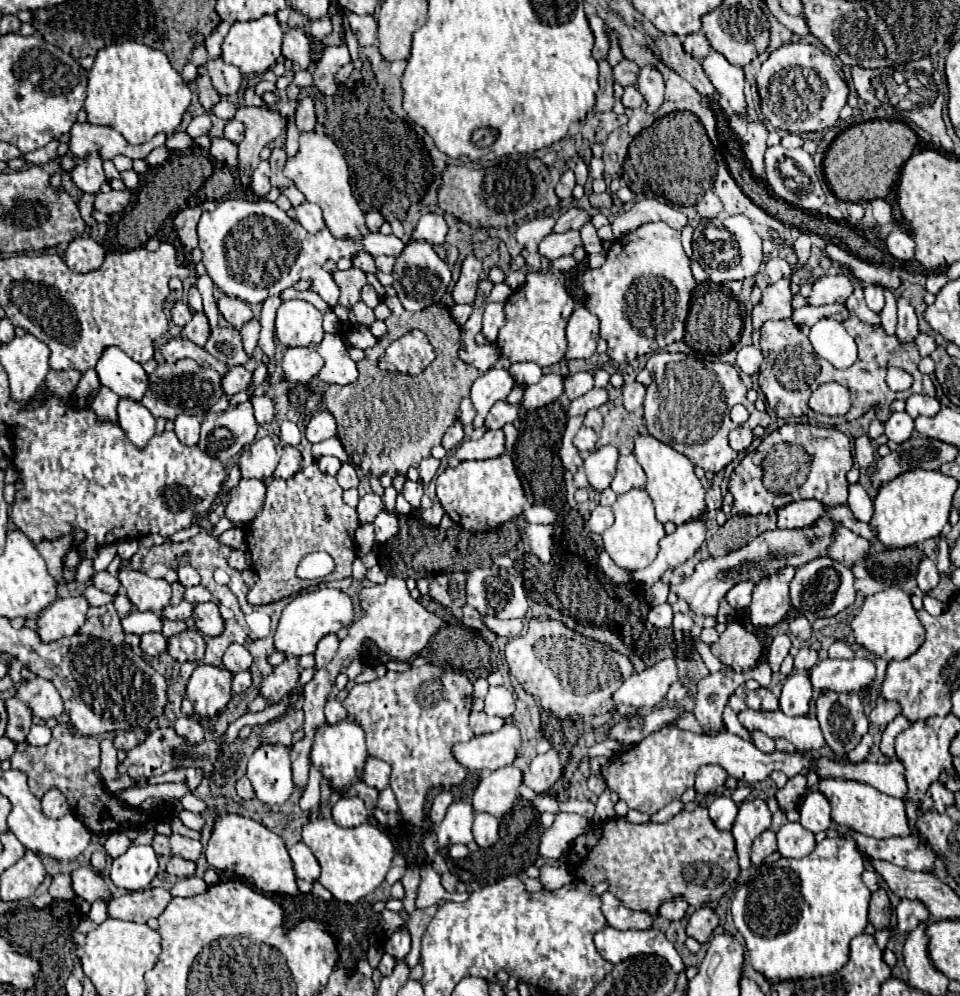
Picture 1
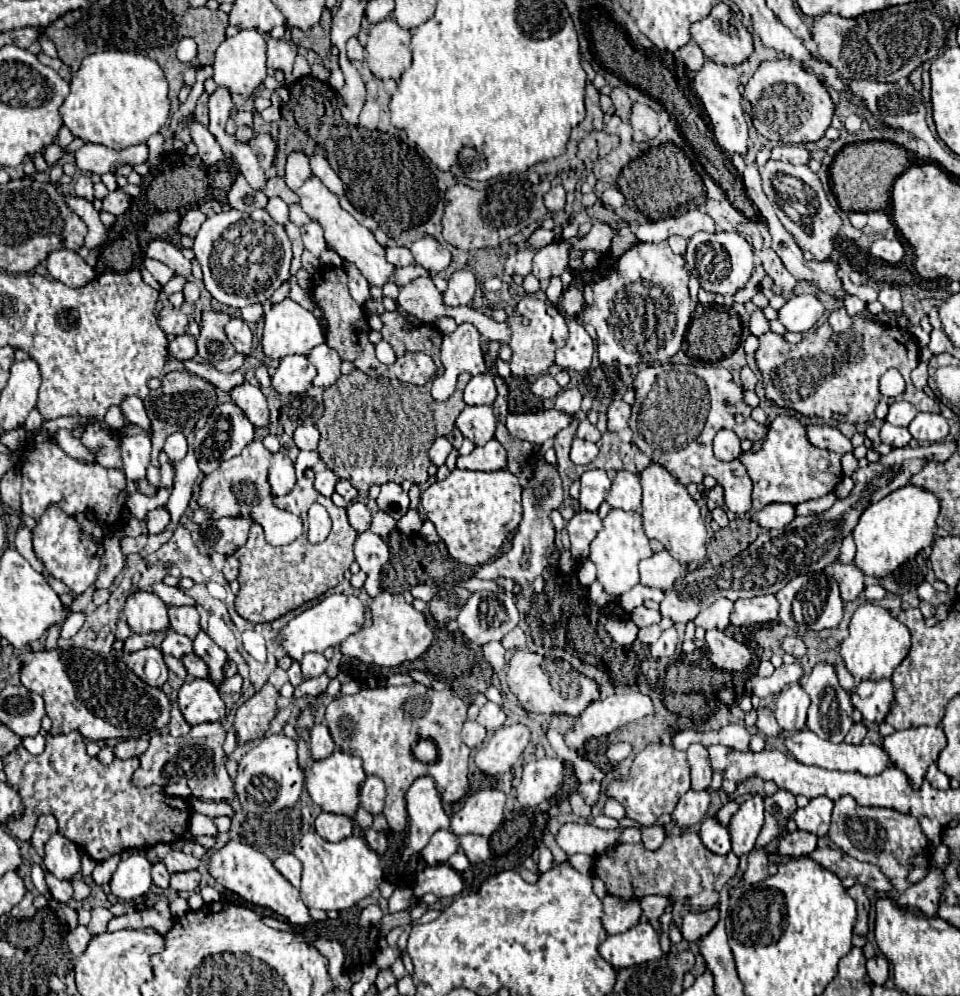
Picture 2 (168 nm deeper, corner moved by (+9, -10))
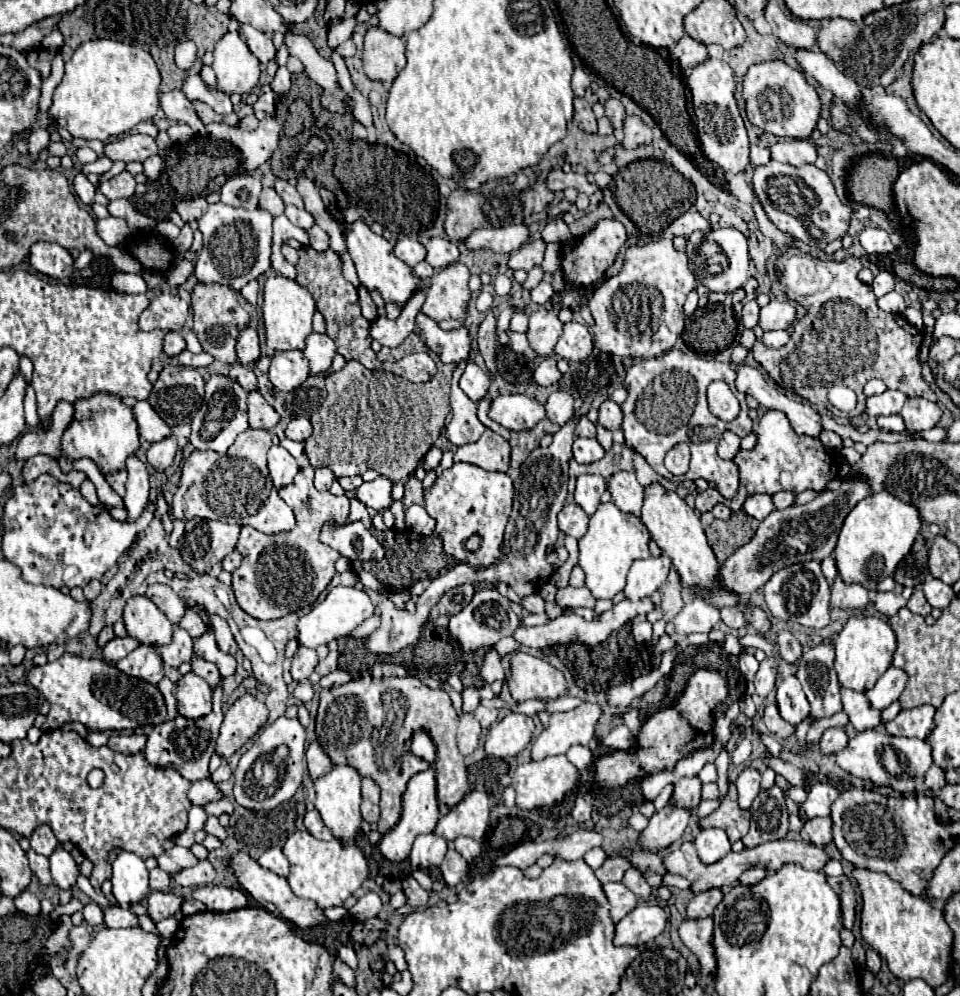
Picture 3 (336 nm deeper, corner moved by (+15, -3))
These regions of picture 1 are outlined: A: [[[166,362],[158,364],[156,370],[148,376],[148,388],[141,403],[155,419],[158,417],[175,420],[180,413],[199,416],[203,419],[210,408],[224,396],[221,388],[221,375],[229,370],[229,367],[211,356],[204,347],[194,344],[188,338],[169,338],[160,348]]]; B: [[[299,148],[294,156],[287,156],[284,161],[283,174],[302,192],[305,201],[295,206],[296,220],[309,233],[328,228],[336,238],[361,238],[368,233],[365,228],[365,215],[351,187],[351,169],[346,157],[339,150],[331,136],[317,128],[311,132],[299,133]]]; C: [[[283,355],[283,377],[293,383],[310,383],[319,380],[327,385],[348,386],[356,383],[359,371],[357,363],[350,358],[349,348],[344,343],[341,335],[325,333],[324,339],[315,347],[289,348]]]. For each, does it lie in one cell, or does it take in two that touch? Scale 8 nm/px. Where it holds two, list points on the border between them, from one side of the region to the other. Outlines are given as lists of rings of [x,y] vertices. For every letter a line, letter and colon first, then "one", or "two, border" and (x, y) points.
A: two, border (166, 362), (172, 362), (182, 357), (191, 357), (201, 365), (214, 369), (220, 375)
B: two, border (305, 201), (311, 201), (317, 205), (321, 211), (325, 227)
C: two, border (315, 347), (315, 351), (323, 360), (323, 365), (316, 374), (316, 379)

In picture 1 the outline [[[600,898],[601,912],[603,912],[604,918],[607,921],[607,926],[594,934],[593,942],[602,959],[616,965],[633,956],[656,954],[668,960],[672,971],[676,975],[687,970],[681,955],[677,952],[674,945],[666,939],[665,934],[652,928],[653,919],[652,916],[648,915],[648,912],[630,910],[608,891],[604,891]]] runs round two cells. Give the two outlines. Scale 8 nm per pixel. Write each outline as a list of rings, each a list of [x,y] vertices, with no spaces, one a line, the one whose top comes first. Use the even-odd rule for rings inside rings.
[[[604,891],[600,898],[601,912],[607,921],[607,926],[621,931],[652,928],[653,919],[648,915],[648,912],[630,910],[608,891]]]
[[[606,926],[594,934],[593,942],[602,959],[613,965],[633,956],[656,954],[668,960],[676,975],[685,972],[687,967],[681,955],[666,938],[655,928],[621,931]]]

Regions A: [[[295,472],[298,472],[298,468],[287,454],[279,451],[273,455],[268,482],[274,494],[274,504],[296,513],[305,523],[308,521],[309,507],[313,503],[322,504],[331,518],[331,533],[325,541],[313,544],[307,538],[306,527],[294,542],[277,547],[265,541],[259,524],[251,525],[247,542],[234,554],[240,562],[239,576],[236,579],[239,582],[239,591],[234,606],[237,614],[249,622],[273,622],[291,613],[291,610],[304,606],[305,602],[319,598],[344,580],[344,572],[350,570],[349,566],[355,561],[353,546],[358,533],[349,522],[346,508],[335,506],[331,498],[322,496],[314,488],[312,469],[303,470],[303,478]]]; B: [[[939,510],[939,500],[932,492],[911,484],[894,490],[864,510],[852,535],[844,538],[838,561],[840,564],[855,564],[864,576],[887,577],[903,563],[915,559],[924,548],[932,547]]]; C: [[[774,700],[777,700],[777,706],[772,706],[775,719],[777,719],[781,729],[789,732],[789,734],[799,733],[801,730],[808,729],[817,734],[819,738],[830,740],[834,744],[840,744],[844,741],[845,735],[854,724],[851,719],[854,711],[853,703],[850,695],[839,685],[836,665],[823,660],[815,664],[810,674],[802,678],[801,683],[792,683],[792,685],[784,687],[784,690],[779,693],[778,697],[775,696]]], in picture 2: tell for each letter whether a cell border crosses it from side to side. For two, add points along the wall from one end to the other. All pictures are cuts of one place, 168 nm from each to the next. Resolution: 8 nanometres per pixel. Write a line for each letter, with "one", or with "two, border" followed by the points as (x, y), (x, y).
A: two, border (297, 475), (294, 485), (288, 492), (274, 497)
B: two, border (852, 535), (855, 547), (852, 562)
C: two, border (801, 683), (809, 698), (805, 721), (806, 728)

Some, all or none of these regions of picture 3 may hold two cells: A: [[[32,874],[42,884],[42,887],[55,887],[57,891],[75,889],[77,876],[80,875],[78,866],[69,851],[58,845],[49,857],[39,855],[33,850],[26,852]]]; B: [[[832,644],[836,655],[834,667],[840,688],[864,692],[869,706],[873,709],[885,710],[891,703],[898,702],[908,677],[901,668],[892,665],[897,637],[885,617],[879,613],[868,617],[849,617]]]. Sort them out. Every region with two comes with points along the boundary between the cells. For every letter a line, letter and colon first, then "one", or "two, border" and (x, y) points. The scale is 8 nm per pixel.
A: two, border (48, 857), (50, 876), (54, 886)
B: two, border (891, 665), (878, 679), (864, 692)

